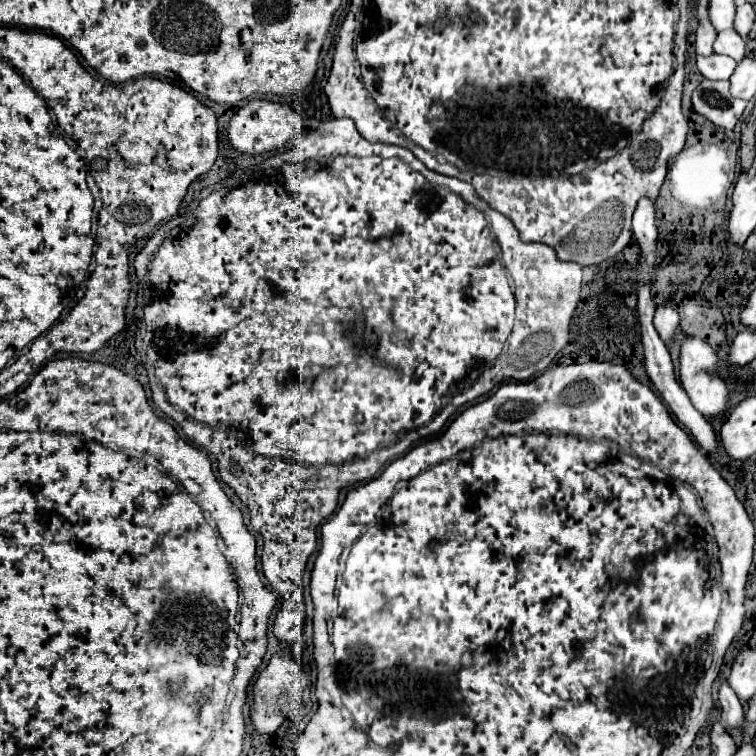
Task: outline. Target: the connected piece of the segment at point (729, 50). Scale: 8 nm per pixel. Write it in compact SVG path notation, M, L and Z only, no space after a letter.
M728 29L728 31L720 31L716 35L716 41L714 41L714 53L720 53L720 55L728 55L736 61L742 61L744 59L744 49L746 43L744 39L734 31L734 29Z

